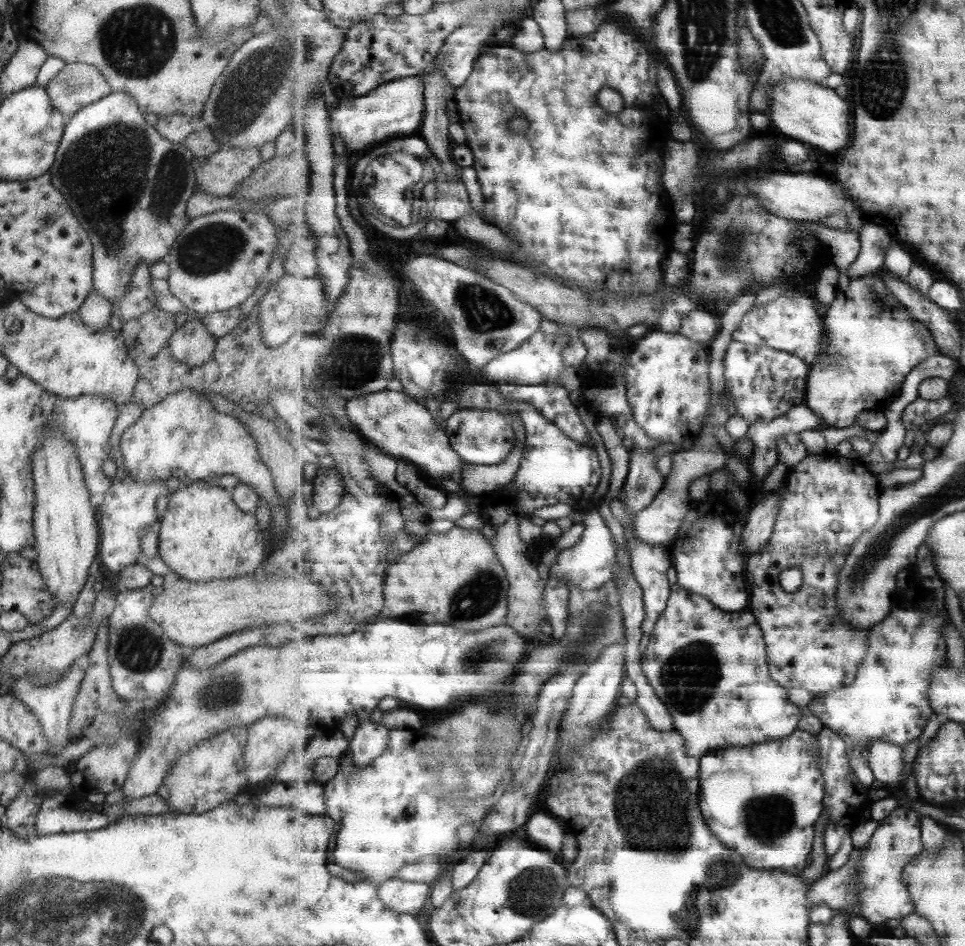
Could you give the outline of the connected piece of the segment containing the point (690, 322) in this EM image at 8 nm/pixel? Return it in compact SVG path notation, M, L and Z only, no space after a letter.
M695 309L683 321L679 333L698 343L709 344L721 330L720 319L708 311Z

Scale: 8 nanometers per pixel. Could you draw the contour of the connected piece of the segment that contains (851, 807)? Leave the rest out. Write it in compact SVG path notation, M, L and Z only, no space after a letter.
M825 728L817 735L817 739L819 739L819 749L821 749L818 760L821 762L822 773L826 779L826 797L823 799L824 813L829 816L824 828L823 842L825 852L830 858L841 850L847 832L850 833L857 823L865 821L864 814L874 803L869 798L873 788L859 782L858 776L851 768L847 744L841 739L840 734Z

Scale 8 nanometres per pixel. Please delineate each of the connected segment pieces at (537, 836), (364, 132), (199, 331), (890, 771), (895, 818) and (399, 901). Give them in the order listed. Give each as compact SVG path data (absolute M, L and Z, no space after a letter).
M537 811L530 816L527 839L552 853L559 854L563 848L563 838L567 830L560 819L548 811Z
M419 76L400 78L379 85L367 96L343 101L330 97L329 108L335 148L347 152L367 150L387 138L413 134L415 130L420 132L426 115L425 85Z
M189 315L169 337L168 349L175 360L190 367L198 367L207 363L214 354L216 339L205 328L200 317Z
M875 741L871 747L863 749L863 756L870 762L870 768L883 784L897 784L901 788L901 776L905 770L905 750L903 747L885 741Z
M899 805L888 817L879 822L864 847L862 864L862 914L873 926L885 925L889 918L903 918L914 912L911 893L903 882L904 868L924 851L921 816L911 807Z
M393 877L379 885L378 894L383 902L386 902L388 909L416 916L417 912L423 910L425 902L429 900L432 885Z

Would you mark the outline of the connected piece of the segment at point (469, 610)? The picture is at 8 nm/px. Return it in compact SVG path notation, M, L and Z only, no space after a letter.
M455 526L445 534L429 533L411 552L401 552L399 555L400 558L386 570L384 594L387 604L381 616L377 616L375 620L417 614L419 610L419 614L433 616L429 624L447 624L467 632L489 630L506 623L503 620L508 616L509 577L493 543L483 536L480 529Z

